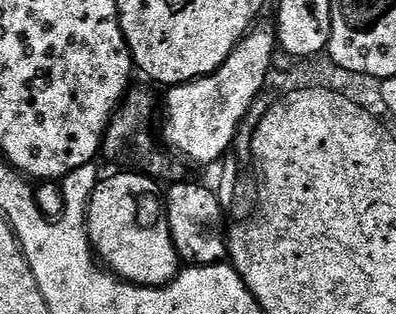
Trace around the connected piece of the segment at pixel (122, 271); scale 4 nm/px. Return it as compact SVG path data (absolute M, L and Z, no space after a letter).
M126 171L123 175L110 175L90 195L86 208L86 232L90 238L93 254L118 278L138 287L165 287L178 277L180 260L170 236L166 220L164 195L146 175Z

